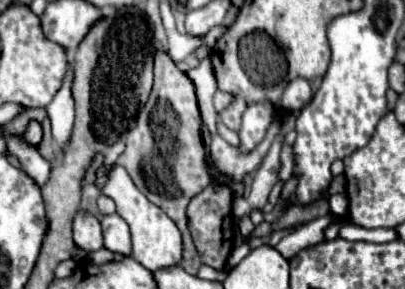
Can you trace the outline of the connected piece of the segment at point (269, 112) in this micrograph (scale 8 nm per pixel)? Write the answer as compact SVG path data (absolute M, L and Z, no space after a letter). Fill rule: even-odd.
M253 104L245 110L243 124L239 130L239 138L241 138L239 150L241 152L253 150L263 140L265 130L275 120L275 112L277 112L277 106L273 104Z

